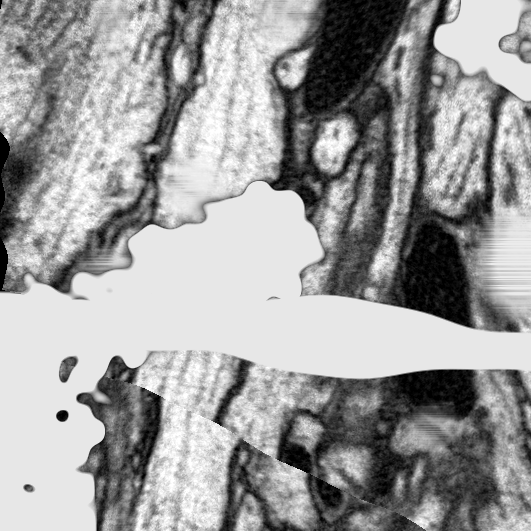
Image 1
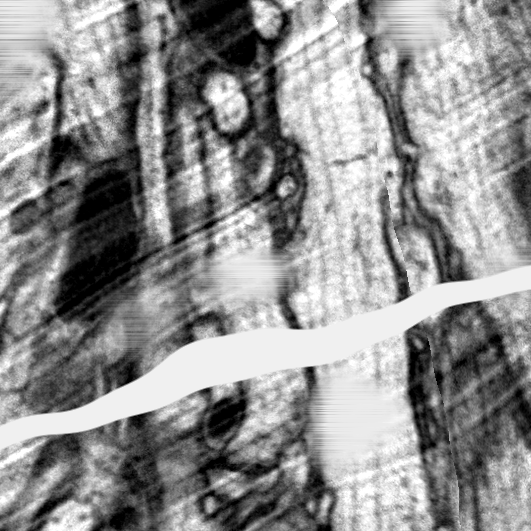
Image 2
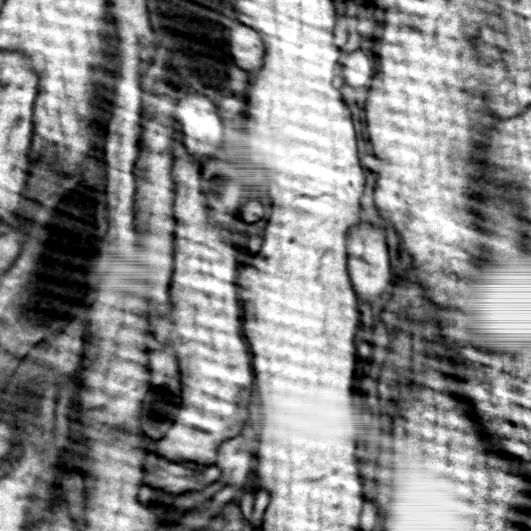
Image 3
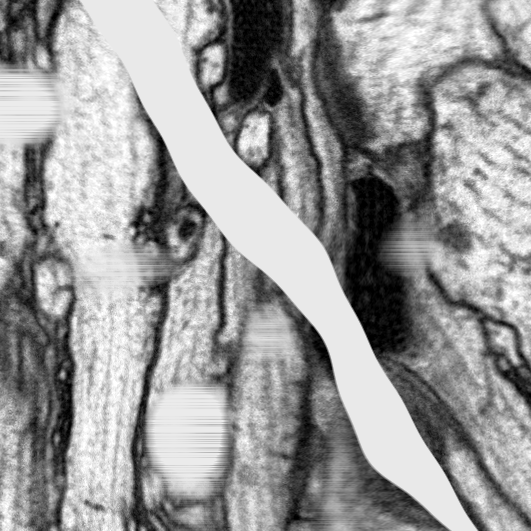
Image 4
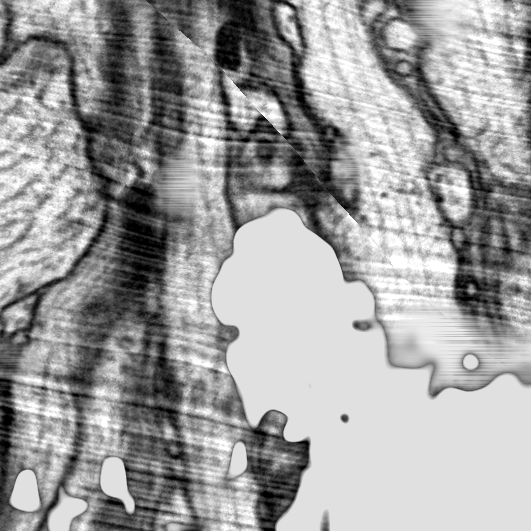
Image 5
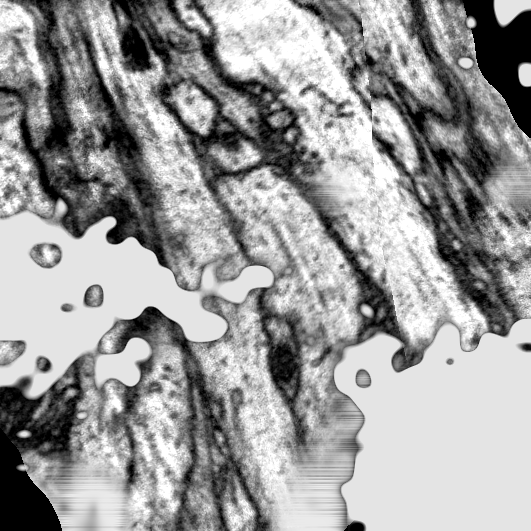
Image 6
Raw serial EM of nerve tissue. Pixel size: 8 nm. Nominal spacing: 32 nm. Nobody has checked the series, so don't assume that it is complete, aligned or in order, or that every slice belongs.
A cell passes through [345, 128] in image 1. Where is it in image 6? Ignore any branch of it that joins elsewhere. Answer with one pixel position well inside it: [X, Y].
[195, 109]

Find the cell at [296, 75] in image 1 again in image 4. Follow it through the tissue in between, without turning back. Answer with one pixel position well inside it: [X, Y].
[213, 62]

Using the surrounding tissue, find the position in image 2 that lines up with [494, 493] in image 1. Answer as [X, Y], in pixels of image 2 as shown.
[25, 392]

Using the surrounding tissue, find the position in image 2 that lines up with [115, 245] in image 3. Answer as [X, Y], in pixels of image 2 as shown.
[152, 229]

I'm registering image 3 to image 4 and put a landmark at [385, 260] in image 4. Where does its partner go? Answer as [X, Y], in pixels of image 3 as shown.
[62, 251]

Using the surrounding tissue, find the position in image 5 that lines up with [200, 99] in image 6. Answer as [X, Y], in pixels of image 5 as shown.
[276, 115]

